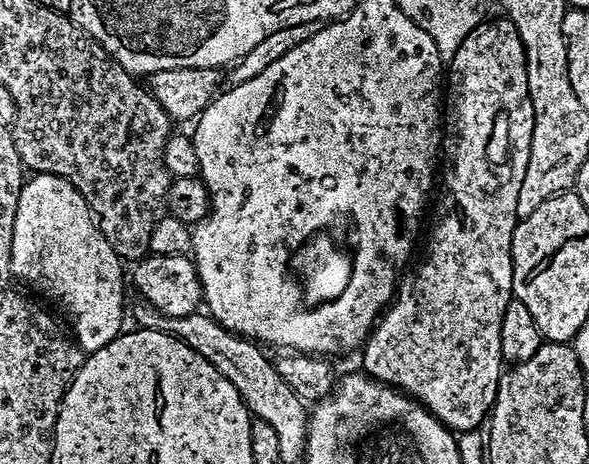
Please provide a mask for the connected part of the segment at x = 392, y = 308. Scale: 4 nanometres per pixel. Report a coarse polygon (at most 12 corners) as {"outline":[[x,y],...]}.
{"outline":[[516,25],[448,63],[450,204],[361,370],[494,410],[534,110]]}

